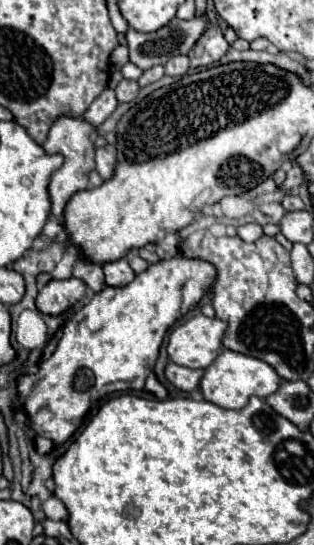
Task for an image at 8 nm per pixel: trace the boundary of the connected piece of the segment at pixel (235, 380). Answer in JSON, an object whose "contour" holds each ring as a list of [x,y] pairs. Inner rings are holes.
{"contour":[[[222,350],[218,354],[218,358],[204,370],[204,376],[200,380],[200,392],[204,396],[204,400],[222,406],[222,408],[242,408],[246,406],[250,396],[258,396],[258,398],[266,398],[270,396],[274,390],[278,390],[280,378],[278,374],[274,374],[274,368],[258,358],[246,356],[246,354],[238,354],[232,350]]]}

